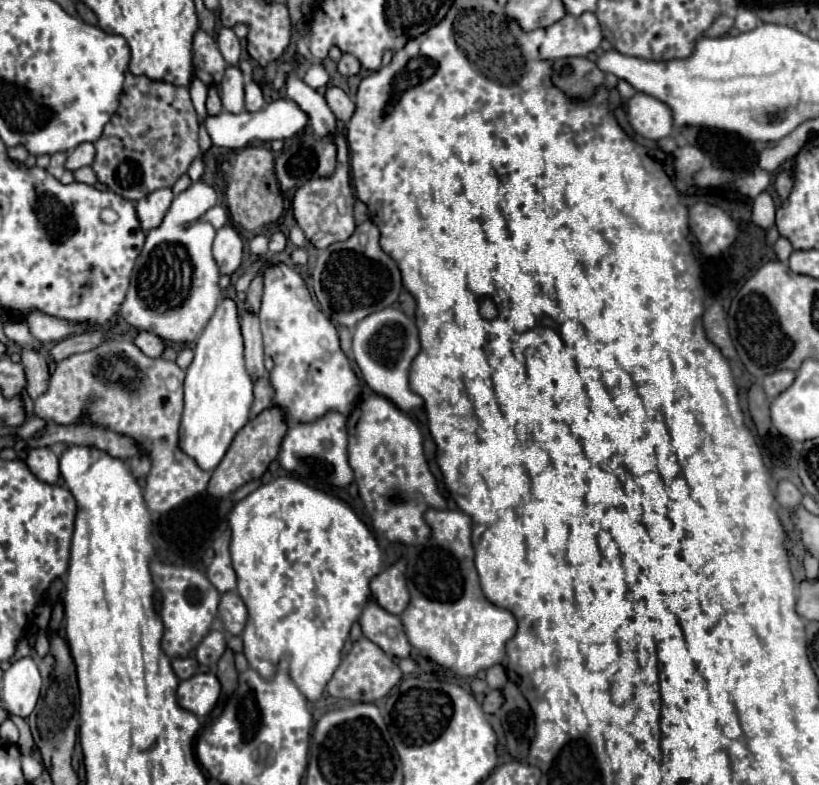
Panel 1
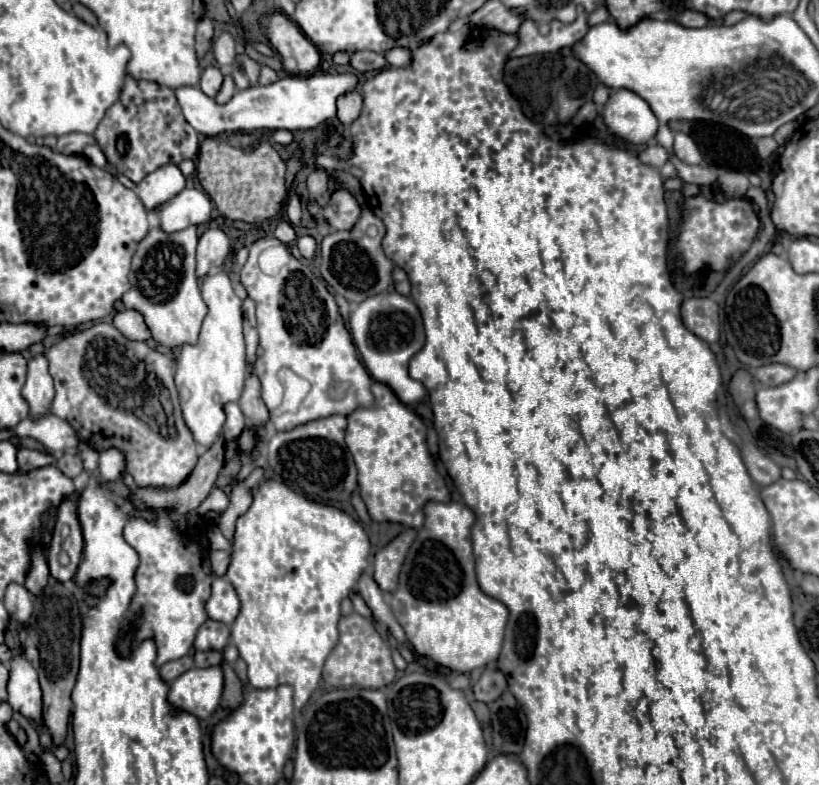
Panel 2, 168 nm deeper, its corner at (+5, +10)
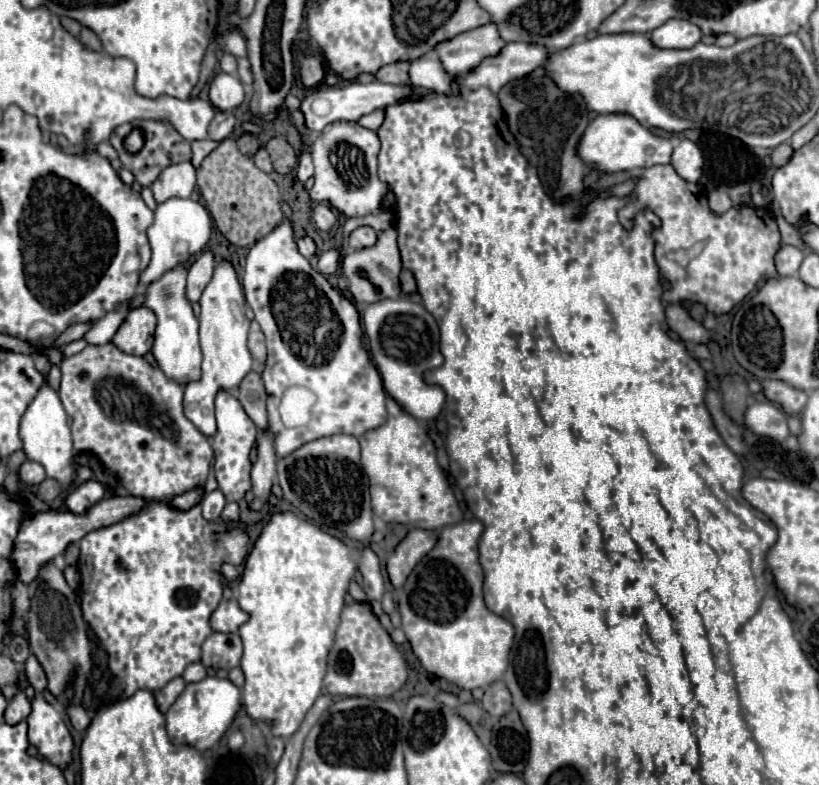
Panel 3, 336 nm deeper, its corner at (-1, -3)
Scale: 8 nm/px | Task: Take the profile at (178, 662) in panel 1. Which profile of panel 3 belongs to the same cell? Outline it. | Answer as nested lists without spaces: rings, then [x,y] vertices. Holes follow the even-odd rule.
[[[173,678],[163,690],[155,692],[155,700],[161,712],[167,712],[167,708],[177,700],[177,696],[183,692],[185,688],[185,680],[183,678]]]

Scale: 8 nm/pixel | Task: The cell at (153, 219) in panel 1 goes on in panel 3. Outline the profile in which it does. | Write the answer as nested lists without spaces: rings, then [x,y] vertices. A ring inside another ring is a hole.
[[[189,162],[169,166],[151,184],[155,202],[161,204],[169,198],[189,198],[195,188],[195,168]]]

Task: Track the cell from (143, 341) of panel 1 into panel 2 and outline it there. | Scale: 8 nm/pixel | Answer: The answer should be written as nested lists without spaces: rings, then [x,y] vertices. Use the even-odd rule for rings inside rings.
[[[123,309],[119,313],[115,313],[113,317],[113,325],[127,337],[133,341],[147,341],[151,337],[149,327],[143,321],[143,315],[139,311],[133,309]]]

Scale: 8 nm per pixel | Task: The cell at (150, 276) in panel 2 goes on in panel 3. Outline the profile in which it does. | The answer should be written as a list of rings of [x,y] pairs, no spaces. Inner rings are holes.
[[[185,262],[177,264],[175,268],[167,270],[159,280],[147,284],[143,306],[153,310],[157,316],[157,330],[155,330],[155,344],[153,356],[167,374],[167,378],[187,384],[201,376],[201,348],[199,348],[199,320],[193,312],[193,306],[187,298],[187,272],[189,266]]]

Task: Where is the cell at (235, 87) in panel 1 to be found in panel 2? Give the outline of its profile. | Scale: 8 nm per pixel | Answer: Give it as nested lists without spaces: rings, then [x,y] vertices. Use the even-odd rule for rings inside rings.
[[[225,77],[225,81],[223,81],[223,87],[221,87],[221,91],[217,93],[217,97],[215,97],[215,101],[217,103],[227,103],[233,95],[235,95],[235,83],[233,83],[233,79],[231,77]]]

